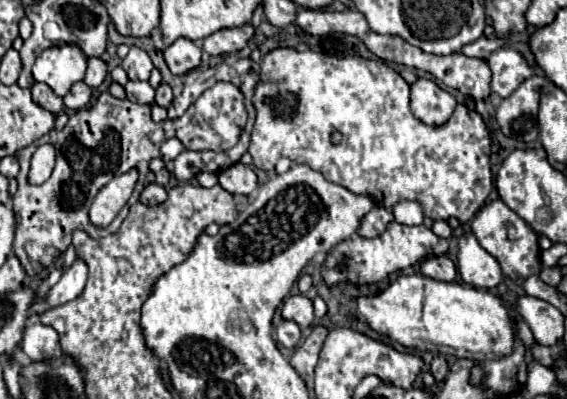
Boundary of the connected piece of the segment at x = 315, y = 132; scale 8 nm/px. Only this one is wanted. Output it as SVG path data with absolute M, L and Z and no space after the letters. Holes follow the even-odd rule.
M274 49L270 51L264 59L262 59L262 73L260 73L260 81L258 87L254 91L252 103L256 107L256 121L254 121L254 129L252 129L252 139L250 139L250 155L254 159L254 165L262 171L272 171L276 161L280 157L288 157L296 163L306 163L312 169L320 171L328 181L338 183L342 187L346 187L348 191L356 193L356 195L366 195L372 197L376 205L392 211L392 207L404 199L410 201L418 201L422 203L424 215L432 217L434 221L438 219L450 219L456 217L460 223L468 223L470 219L474 219L474 215L484 207L494 183L492 183L492 171L490 163L491 154L491 137L489 130L486 129L482 117L476 111L470 111L464 105L458 105L458 115L454 113L450 117L450 121L442 127L432 127L432 125L424 125L420 119L414 117L414 113L410 111L410 85L400 77L400 73L396 73L392 67L388 67L384 61L372 61L372 59L364 59L360 55L331 55L317 51L296 51L296 49ZM340 131L342 133L342 141L338 145L332 143L332 133Z

